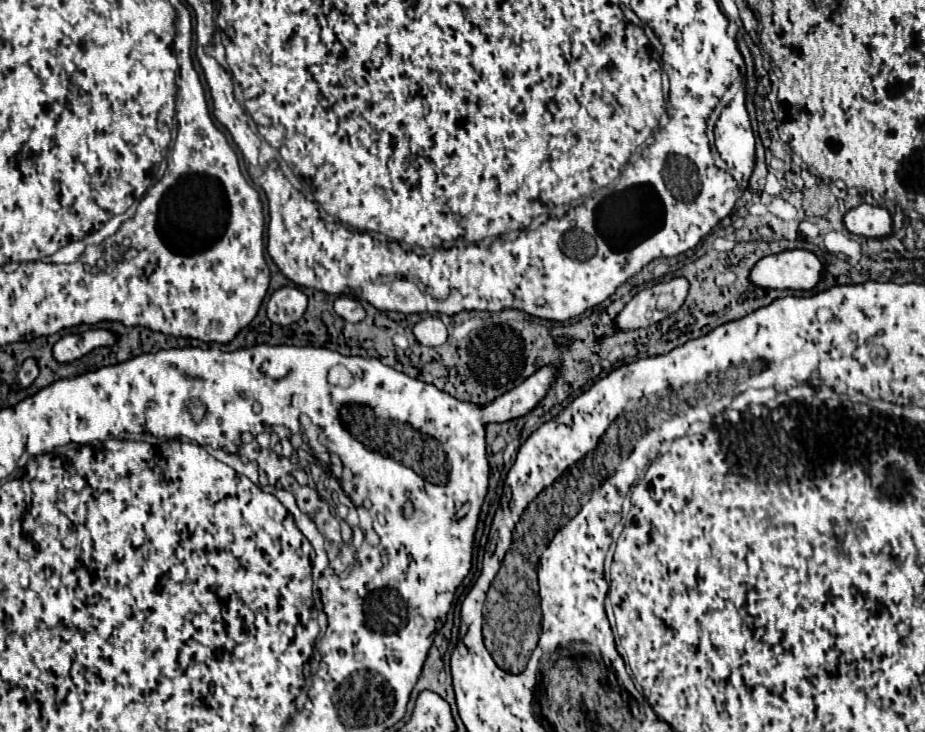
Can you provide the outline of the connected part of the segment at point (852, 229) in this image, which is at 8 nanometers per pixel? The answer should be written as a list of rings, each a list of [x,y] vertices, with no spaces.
[[[859,205],[843,217],[843,223],[849,233],[855,233],[867,239],[885,239],[893,235],[893,217],[883,207]]]

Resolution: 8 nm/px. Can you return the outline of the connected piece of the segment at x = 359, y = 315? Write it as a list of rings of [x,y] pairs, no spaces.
[[[337,297],[335,299],[335,313],[349,323],[359,323],[365,319],[363,305],[351,297]]]

